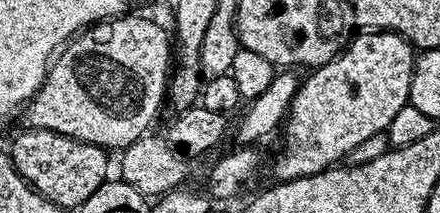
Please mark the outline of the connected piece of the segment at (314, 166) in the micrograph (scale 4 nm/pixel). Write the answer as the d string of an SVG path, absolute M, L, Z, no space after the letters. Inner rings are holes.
M372 30L356 33L336 58L323 66L314 67L308 73L311 75L300 81L282 123L283 151L275 158L274 181L291 182L294 178L308 178L320 174L322 170L330 170L351 155L361 141L386 132L389 124L393 124L393 116L409 104L416 57L411 43L400 34L394 34L392 30Z

